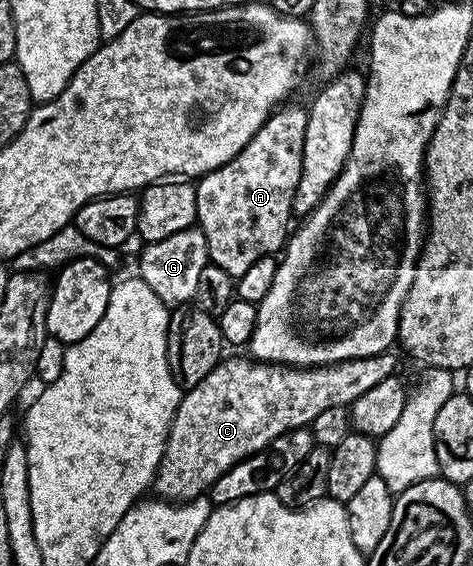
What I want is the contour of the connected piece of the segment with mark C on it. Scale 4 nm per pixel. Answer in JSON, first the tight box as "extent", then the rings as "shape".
{"extent":[153,353,396,504],"shape":[[[394,353],[378,354],[377,356],[369,356],[368,358],[354,358],[348,362],[337,362],[334,366],[312,366],[310,368],[296,368],[294,366],[280,366],[273,362],[256,362],[250,357],[229,358],[224,357],[222,361],[193,389],[186,391],[179,399],[179,407],[175,413],[175,419],[171,421],[171,431],[167,437],[167,447],[163,453],[163,459],[159,465],[159,470],[155,473],[153,490],[156,490],[160,499],[166,500],[172,504],[182,504],[184,502],[192,502],[195,498],[202,498],[210,491],[211,486],[221,476],[225,476],[225,472],[229,472],[229,468],[233,468],[235,464],[241,460],[245,460],[249,456],[253,456],[257,452],[261,452],[261,448],[265,448],[273,440],[277,440],[277,436],[281,436],[290,430],[302,430],[310,427],[311,421],[325,412],[325,408],[337,408],[338,406],[350,407],[353,400],[357,400],[357,396],[361,396],[365,392],[369,392],[369,388],[381,384],[381,380],[392,377],[396,373]]]}

